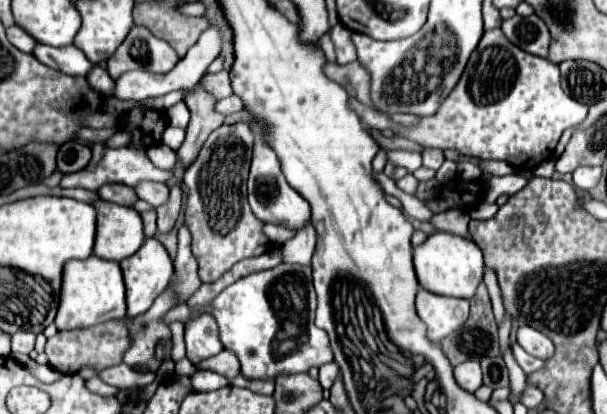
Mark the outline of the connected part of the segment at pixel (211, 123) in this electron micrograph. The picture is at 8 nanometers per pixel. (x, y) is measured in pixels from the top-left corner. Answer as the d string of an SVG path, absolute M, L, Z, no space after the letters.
M197 83L193 89L185 89L183 93L183 101L191 111L191 123L187 127L187 137L179 147L177 155L185 163L185 167L189 167L209 133L213 133L225 121L225 115L215 111L217 99L203 87L203 83Z

